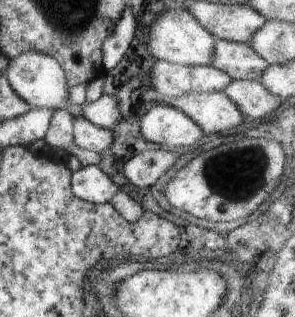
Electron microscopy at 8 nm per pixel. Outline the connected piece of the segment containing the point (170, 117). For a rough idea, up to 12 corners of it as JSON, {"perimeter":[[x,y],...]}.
{"perimeter":[[148,108],[140,136],[158,147],[190,146],[205,135],[184,112]]}

